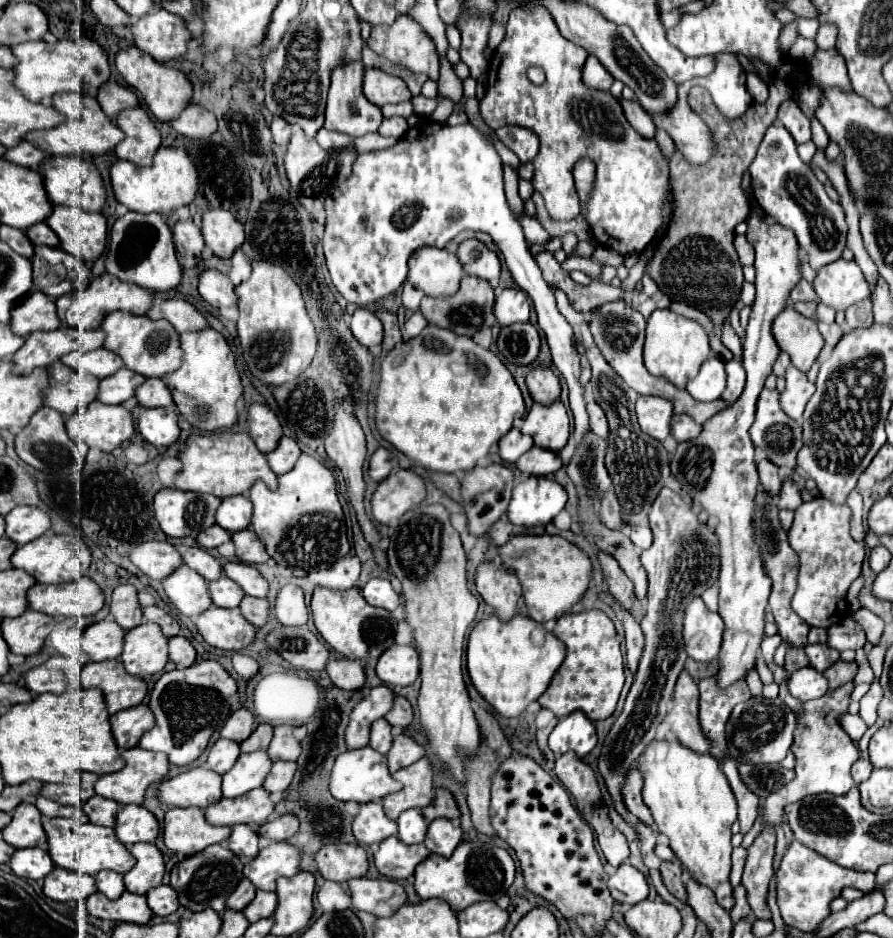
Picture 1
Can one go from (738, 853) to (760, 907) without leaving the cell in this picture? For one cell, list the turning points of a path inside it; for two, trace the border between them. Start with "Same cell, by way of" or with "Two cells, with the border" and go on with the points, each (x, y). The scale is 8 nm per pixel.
Two cells, with the border (741, 884), (741, 878), (743, 875), (744, 865), (747, 857), (747, 850)

